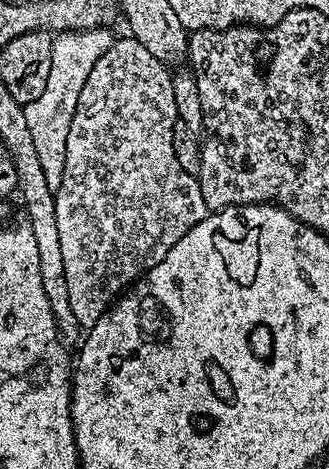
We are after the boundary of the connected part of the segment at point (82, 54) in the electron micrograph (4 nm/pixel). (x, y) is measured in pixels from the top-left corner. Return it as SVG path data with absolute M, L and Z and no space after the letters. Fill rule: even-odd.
M103 29L56 33L53 38L53 65L49 68L49 81L41 91L41 96L23 108L29 132L33 135L33 144L37 147L37 157L41 159L41 168L45 171L45 184L49 184L52 192L61 188L61 176L65 176L65 144L69 140L69 124L73 120L81 88L85 88L85 80L89 80L93 64L105 56L113 41L113 34Z

